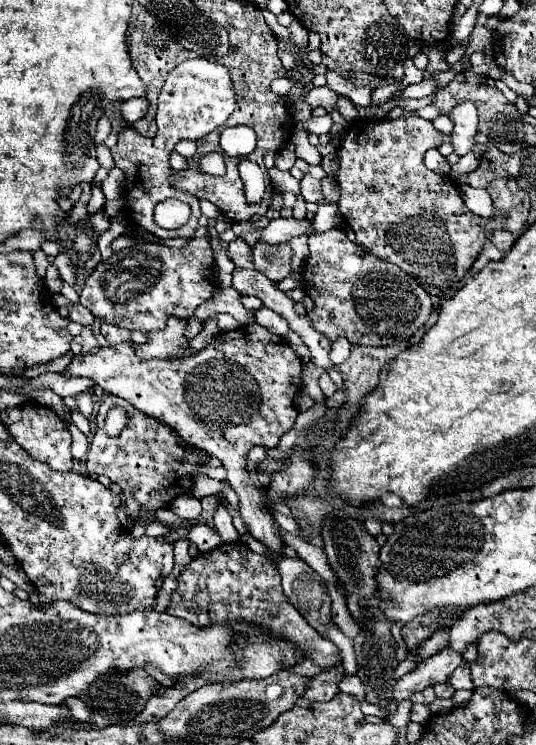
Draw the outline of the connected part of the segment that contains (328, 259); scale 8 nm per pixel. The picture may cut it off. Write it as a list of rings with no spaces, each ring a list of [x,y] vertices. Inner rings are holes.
[[[330,229],[326,233],[314,233],[308,237],[310,259],[304,267],[304,291],[314,301],[314,309],[308,313],[316,331],[326,335],[330,341],[338,337],[346,337],[352,345],[370,345],[370,347],[386,347],[406,341],[426,329],[432,317],[432,299],[418,285],[416,279],[406,275],[400,267],[378,259],[376,255],[362,251],[356,243],[352,243],[342,229]]]

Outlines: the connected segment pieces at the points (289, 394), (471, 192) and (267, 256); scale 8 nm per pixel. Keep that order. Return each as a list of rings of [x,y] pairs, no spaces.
[[[252,323],[236,331],[220,333],[210,345],[206,345],[196,355],[190,355],[188,359],[152,359],[152,361],[142,361],[140,357],[136,357],[134,349],[128,343],[120,343],[114,347],[98,349],[96,355],[72,357],[72,363],[68,365],[64,375],[94,379],[96,385],[102,387],[104,391],[108,389],[108,393],[126,399],[138,411],[168,423],[184,441],[220,459],[228,471],[226,481],[238,495],[238,513],[248,533],[256,541],[260,541],[268,551],[272,551],[272,561],[276,559],[276,555],[282,555],[284,541],[282,541],[280,529],[274,523],[270,511],[266,509],[264,495],[252,483],[250,471],[246,467],[248,465],[246,455],[252,447],[256,445],[276,447],[280,437],[288,429],[292,429],[298,417],[294,397],[302,389],[302,361],[282,337],[266,331],[258,323]]]
[[[460,185],[460,193],[462,199],[466,203],[466,207],[480,217],[490,217],[492,215],[492,199],[488,195],[486,189],[474,189],[470,185]]]
[[[284,243],[284,247],[280,249],[252,249],[254,255],[254,269],[264,273],[272,283],[282,281],[284,277],[290,275],[290,257],[292,251],[288,247],[288,243]]]

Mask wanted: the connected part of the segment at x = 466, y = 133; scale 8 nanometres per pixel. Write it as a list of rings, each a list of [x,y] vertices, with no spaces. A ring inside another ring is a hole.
[[[468,101],[456,105],[450,111],[450,121],[454,123],[452,129],[452,145],[456,155],[466,155],[474,145],[474,135],[478,131],[478,113],[476,107]]]

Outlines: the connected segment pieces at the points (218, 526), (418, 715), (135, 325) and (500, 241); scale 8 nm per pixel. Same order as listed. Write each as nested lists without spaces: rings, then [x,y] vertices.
[[[218,493],[216,497],[218,499],[218,508],[213,517],[215,530],[220,535],[223,543],[237,543],[240,541],[240,536],[226,509],[226,497],[220,495],[220,493]]]
[[[414,705],[410,711],[410,719],[414,723],[426,723],[430,719],[430,707],[426,705]]]
[[[194,237],[180,249],[152,243],[114,253],[86,277],[80,303],[102,323],[148,333],[164,329],[168,317],[188,319],[198,305],[214,295],[214,291],[216,279],[210,241]]]
[[[496,229],[496,231],[490,231],[490,233],[488,233],[488,239],[490,239],[492,245],[498,247],[500,251],[510,251],[510,247],[512,247],[514,241],[518,239],[518,235],[516,235],[516,233],[510,233],[510,231]]]

